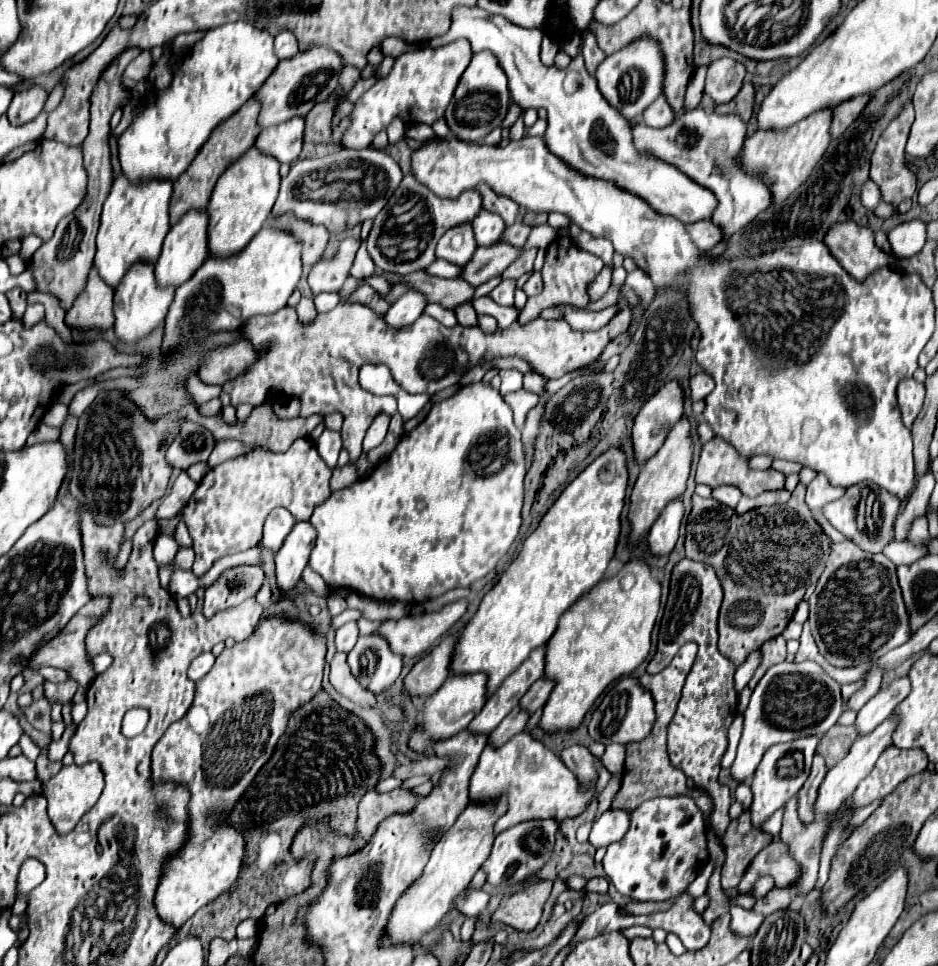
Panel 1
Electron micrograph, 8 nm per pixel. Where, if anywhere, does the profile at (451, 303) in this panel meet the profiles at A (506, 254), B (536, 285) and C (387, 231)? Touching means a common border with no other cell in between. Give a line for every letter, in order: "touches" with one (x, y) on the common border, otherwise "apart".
A: touches (467, 282)
B: apart
C: touches (406, 274)

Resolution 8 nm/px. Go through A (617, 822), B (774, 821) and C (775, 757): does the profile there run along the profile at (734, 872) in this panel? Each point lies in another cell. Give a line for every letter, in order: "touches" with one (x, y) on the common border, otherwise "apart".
A: apart
B: touches (765, 832)
C: touches (751, 821)

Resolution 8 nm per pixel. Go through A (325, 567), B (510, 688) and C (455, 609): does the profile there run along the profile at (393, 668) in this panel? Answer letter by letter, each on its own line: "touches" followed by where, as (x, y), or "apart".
A: apart
B: apart
C: touches (389, 645)

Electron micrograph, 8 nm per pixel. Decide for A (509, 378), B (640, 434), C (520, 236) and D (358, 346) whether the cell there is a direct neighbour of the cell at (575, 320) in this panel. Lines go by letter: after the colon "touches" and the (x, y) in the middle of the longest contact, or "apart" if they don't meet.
A: apart
B: apart
C: apart
D: touches (588, 330)

